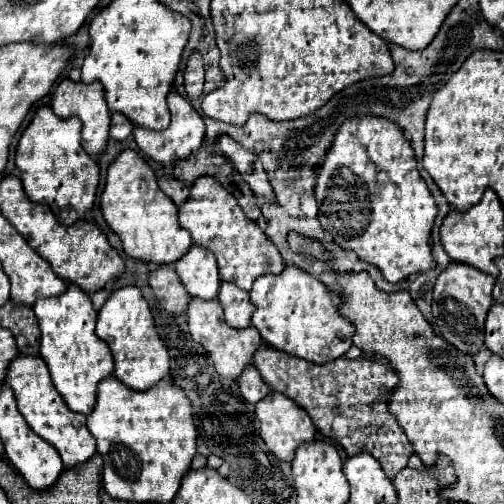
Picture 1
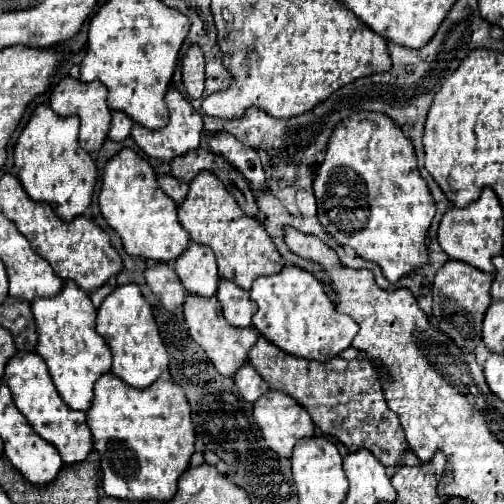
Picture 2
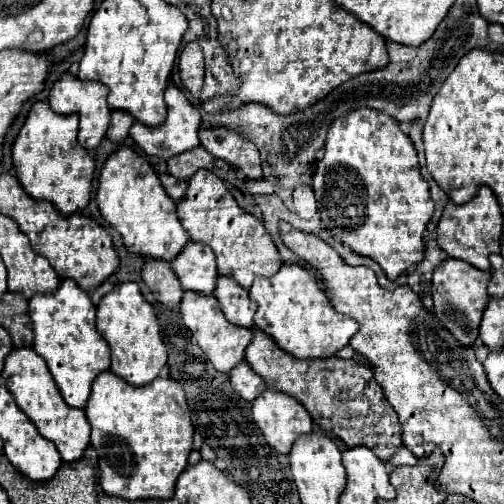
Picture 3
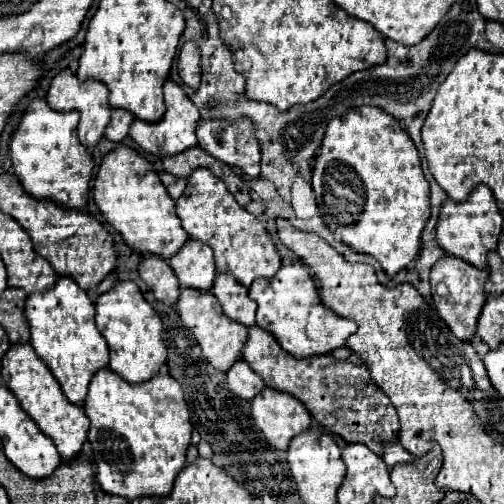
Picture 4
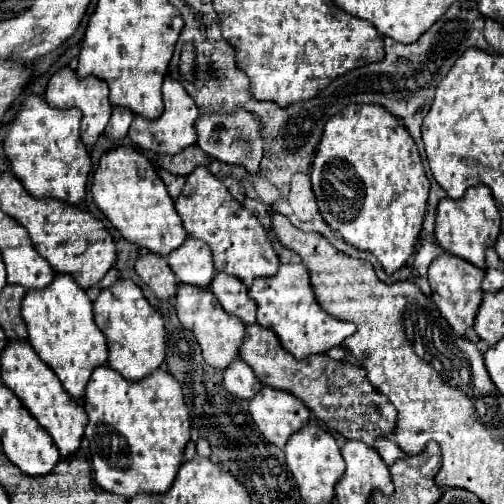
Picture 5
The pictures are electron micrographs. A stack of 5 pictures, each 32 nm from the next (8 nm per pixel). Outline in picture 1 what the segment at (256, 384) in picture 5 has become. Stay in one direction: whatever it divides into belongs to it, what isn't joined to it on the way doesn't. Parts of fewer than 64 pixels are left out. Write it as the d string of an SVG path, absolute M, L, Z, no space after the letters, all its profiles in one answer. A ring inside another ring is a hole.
M248 366L242 376L238 378L238 386L240 386L240 392L244 396L244 400L256 404L260 402L264 396L270 394L270 388L268 384L262 380L260 372L254 368L254 366Z

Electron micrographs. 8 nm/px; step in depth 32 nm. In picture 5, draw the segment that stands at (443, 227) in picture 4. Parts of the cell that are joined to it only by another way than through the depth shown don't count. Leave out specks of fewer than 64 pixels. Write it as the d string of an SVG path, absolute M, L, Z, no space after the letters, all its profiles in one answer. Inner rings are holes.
M488 186L470 188L462 200L444 198L438 204L434 234L438 244L444 248L444 252L460 256L478 268L486 268L484 252L486 248L496 244L496 238L500 234L500 212L496 208L490 188Z

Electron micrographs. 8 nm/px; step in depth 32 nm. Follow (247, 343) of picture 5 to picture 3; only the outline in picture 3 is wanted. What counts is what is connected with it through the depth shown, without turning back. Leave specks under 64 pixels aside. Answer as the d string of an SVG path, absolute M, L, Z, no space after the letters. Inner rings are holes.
M254 330L254 340L246 350L246 362L256 374L268 384L268 388L280 390L288 396L294 396L310 412L312 420L326 432L332 432L348 448L366 446L370 448L384 464L396 454L402 444L402 426L396 412L390 408L388 400L382 394L380 384L372 376L372 366L368 362L326 358L326 360L300 360L292 354L280 350L270 336Z

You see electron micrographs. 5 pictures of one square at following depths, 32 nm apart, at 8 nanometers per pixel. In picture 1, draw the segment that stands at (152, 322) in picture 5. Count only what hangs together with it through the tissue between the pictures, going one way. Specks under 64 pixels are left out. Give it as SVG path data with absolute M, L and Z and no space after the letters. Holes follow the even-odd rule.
M124 286L110 294L106 304L102 306L96 322L96 336L108 344L114 356L114 376L128 386L130 390L144 392L166 378L170 370L168 350L156 334L152 312L148 302L142 298L140 288Z

